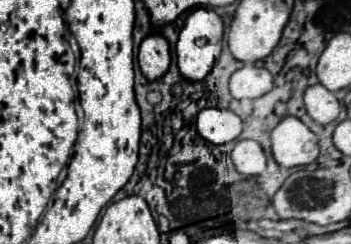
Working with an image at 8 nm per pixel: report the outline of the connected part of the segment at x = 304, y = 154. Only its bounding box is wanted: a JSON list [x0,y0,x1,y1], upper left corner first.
[271,117,319,167]

